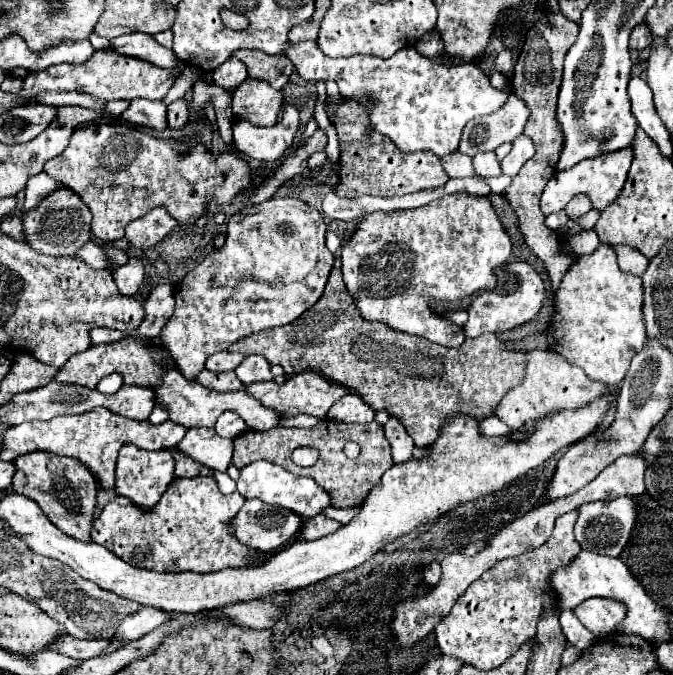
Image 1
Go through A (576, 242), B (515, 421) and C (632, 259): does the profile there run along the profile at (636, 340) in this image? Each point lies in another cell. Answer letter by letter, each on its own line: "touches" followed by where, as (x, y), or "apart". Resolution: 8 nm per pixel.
A: touches (589, 253)
B: touches (578, 366)
C: touches (619, 265)

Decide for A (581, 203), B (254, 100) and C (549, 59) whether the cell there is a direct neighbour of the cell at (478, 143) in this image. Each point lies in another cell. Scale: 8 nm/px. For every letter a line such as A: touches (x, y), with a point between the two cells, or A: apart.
A: apart
B: apart
C: touches (526, 105)

